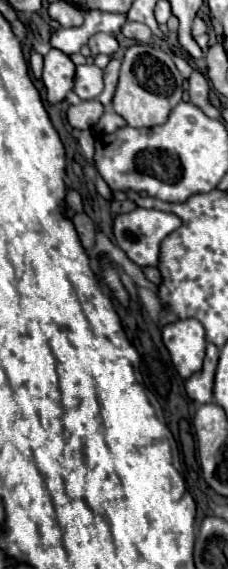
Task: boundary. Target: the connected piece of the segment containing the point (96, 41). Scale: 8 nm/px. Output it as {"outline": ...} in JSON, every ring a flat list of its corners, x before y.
{"outline":[[95,33,91,39,89,39,89,49,93,55,99,55,99,53,105,53,105,55,113,55,119,45,115,41,113,35,109,33]]}

